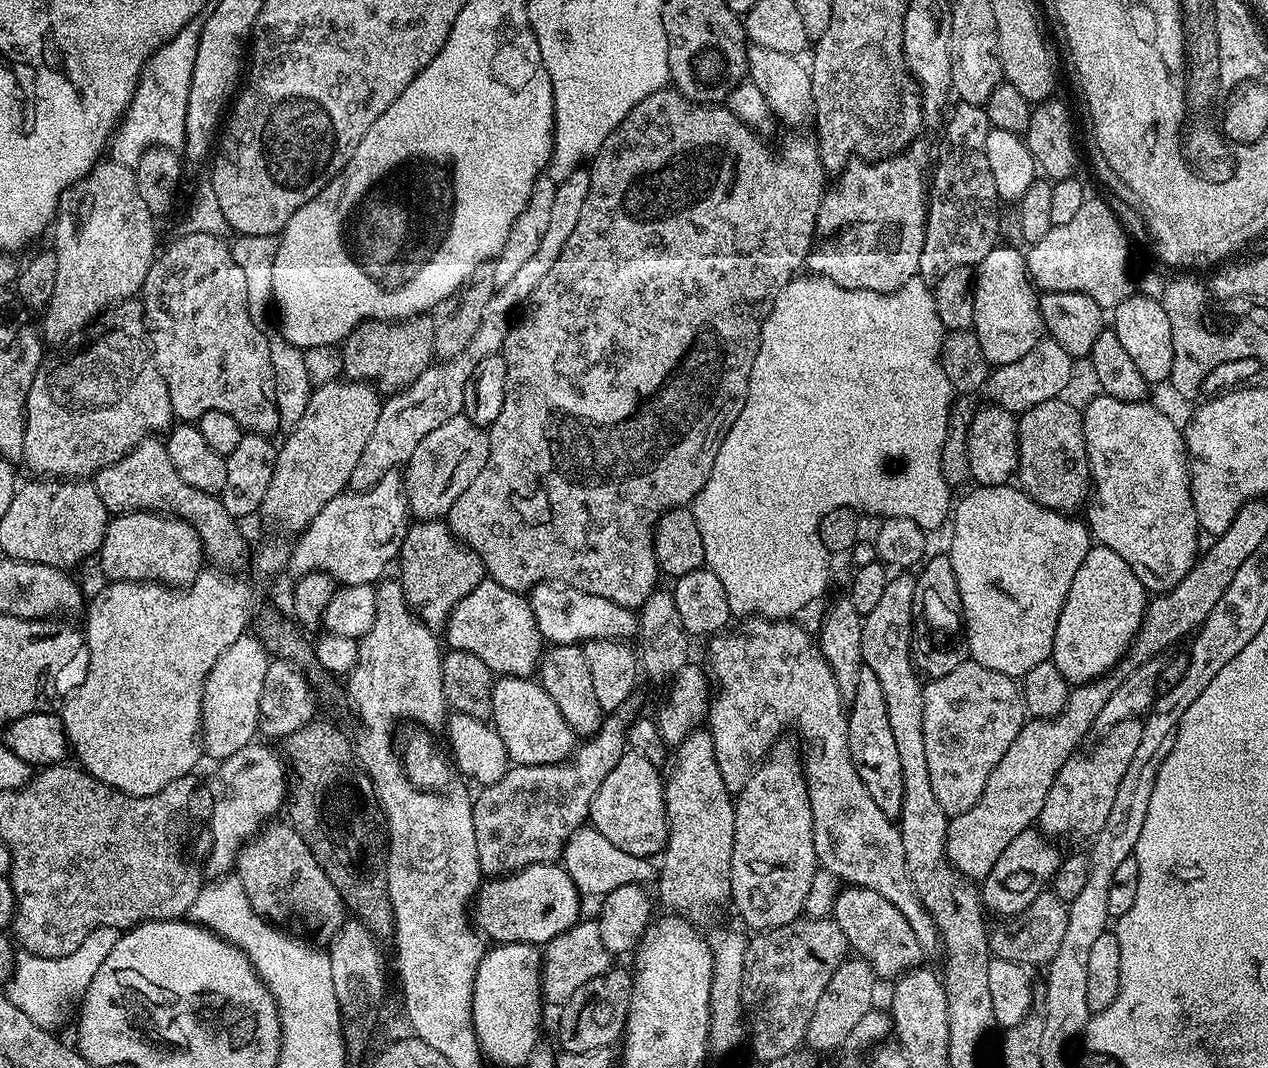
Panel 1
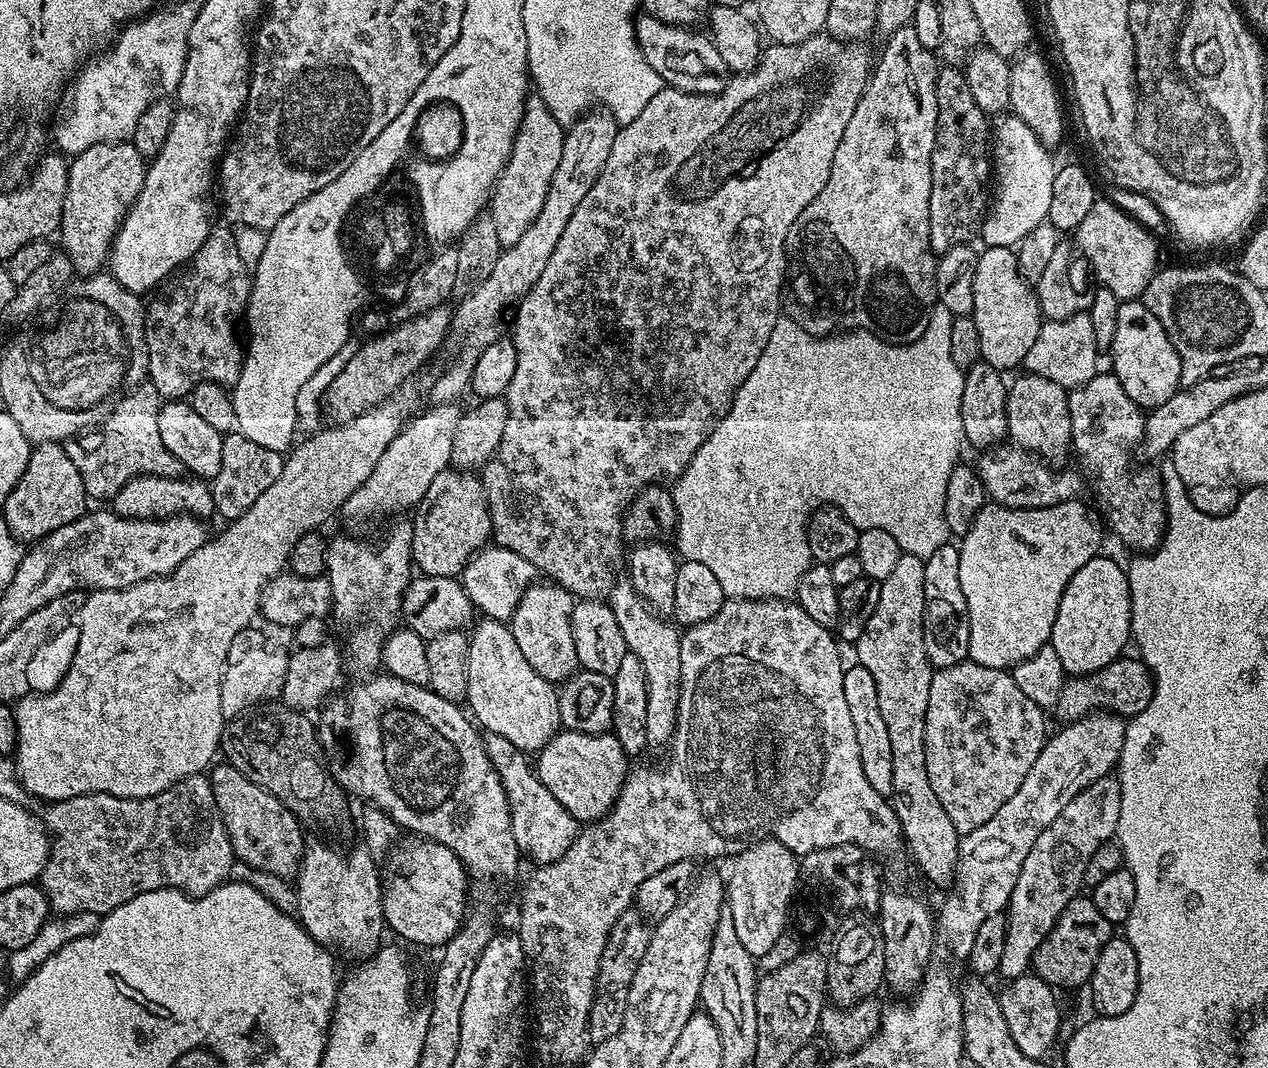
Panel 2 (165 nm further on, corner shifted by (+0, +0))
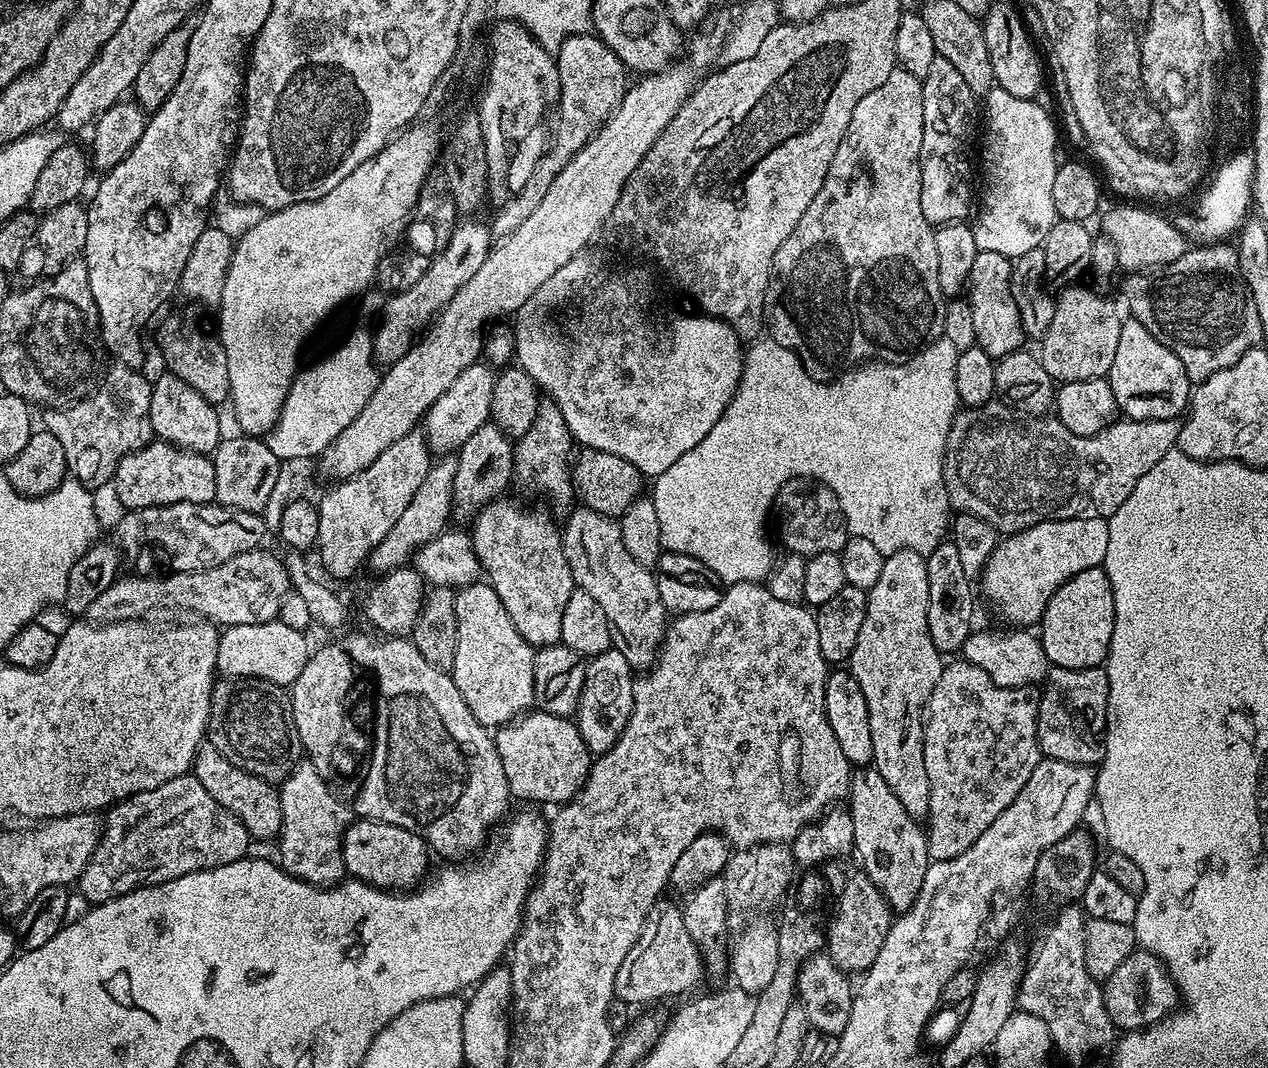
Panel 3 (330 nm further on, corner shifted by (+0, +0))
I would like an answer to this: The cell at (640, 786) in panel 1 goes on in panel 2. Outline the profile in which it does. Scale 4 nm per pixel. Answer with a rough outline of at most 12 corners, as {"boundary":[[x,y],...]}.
{"boundary":[[561,730],[534,769],[575,820],[614,806],[630,760],[614,734]]}

